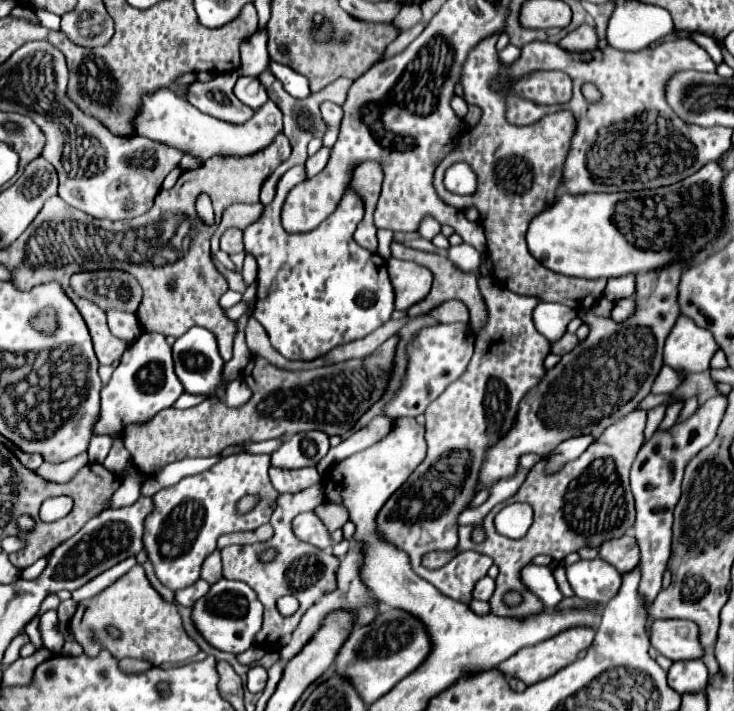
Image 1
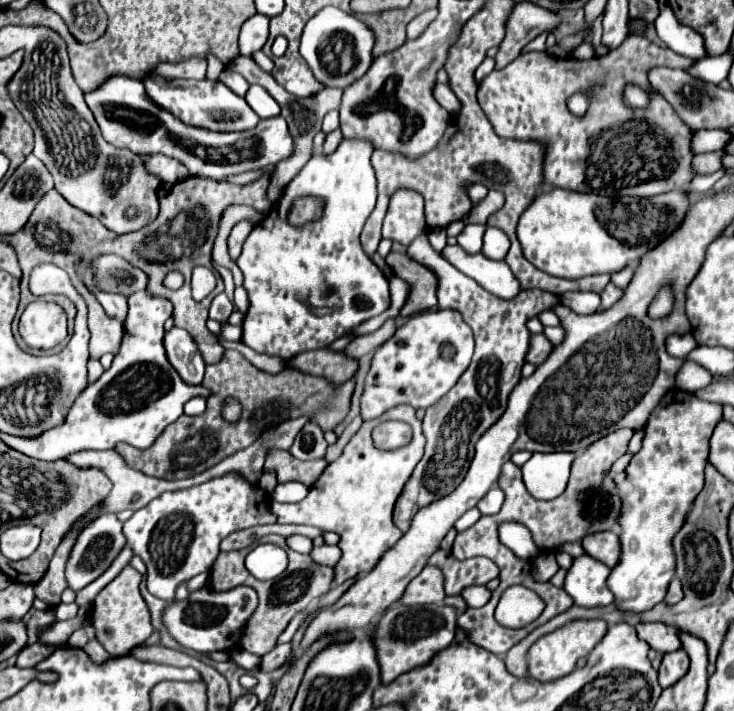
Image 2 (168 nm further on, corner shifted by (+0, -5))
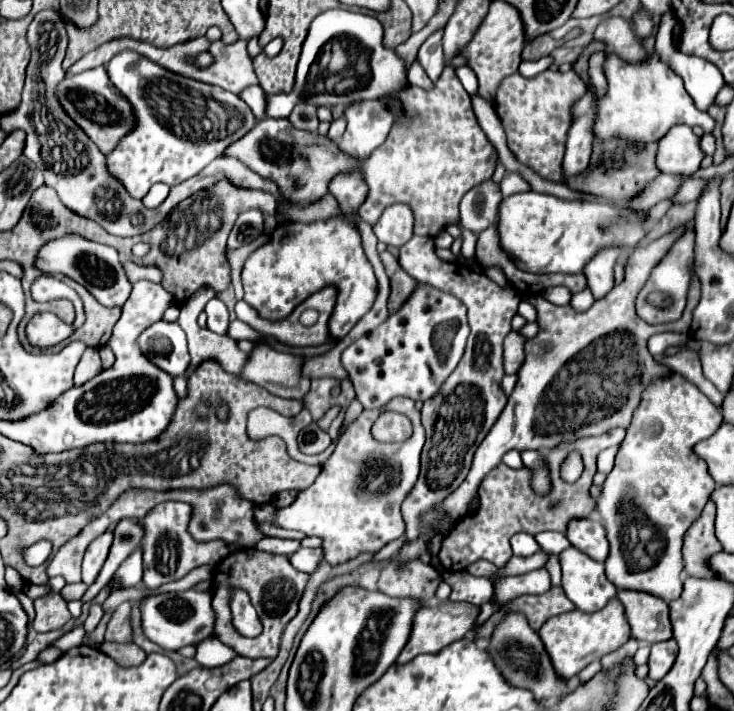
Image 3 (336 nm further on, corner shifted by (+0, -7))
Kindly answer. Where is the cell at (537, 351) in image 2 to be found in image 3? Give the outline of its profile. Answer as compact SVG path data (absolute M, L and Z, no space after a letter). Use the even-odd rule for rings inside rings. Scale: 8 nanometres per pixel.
M511 331L505 337L505 343L503 343L503 367L505 367L505 373L509 373L509 375L517 373L519 365L523 363L523 341L525 341L525 337L519 335L517 331Z

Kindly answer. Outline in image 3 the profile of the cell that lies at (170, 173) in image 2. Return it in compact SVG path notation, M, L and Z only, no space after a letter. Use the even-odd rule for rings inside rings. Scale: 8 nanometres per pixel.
M135 51L117 53L105 65L105 71L113 87L129 101L135 117L133 129L105 155L107 171L135 199L141 199L155 183L173 187L197 175L207 163L219 159L231 143L255 127L251 109L237 95L163 69ZM117 161L123 161L123 173L117 173L121 171L117 169Z

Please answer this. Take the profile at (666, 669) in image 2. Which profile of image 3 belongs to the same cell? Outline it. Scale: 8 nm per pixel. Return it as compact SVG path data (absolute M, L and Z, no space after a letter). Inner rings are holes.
M667 639L667 641L659 641L651 645L651 653L649 653L649 677L653 681L659 681L667 675L667 669L671 669L671 665L675 663L677 657L677 643L675 639Z

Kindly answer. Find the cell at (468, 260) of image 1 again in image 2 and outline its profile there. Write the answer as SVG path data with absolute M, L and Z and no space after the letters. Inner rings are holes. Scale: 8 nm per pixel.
M465 225L465 229L459 233L457 241L463 251L479 253L481 245L483 245L483 233L485 233L485 225Z

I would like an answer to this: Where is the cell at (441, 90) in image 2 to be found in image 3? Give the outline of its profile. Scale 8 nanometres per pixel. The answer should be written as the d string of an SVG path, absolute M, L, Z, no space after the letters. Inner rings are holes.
M413 61L413 63L409 65L409 69L407 69L407 79L409 79L411 85L419 85L419 87L423 87L423 89L431 89L431 87L433 87L431 79L425 75L423 67L419 65L419 61Z

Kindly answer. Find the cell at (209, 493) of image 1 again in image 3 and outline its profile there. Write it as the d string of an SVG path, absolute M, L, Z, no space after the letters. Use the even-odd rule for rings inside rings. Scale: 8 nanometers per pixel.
M167 501L165 505L159 505L151 513L147 513L147 517L136 520L145 529L141 549L143 549L143 583L147 589L159 589L165 583L177 581L195 567L217 565L221 559L229 555L229 549L223 541L197 543L188 532L190 517L191 507L187 503Z

